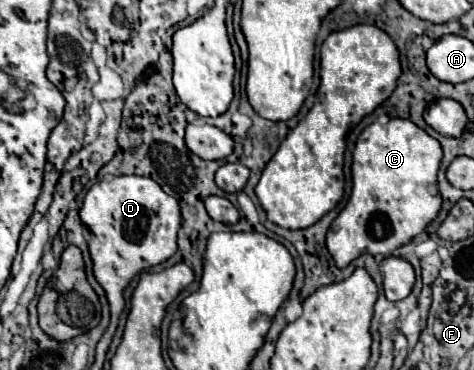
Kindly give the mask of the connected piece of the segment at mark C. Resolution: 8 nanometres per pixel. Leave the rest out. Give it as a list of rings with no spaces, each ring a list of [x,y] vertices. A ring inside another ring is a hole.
[[[392,118],[392,120],[388,120],[386,124],[378,124],[378,122],[370,124],[370,126],[360,134],[360,138],[358,138],[358,142],[356,142],[356,148],[354,148],[354,154],[352,154],[352,156],[354,156],[354,162],[352,162],[352,182],[354,182],[354,184],[352,184],[350,200],[348,200],[346,208],[338,214],[338,218],[332,222],[332,226],[328,228],[328,234],[326,234],[326,246],[328,246],[328,252],[332,254],[332,258],[334,258],[334,262],[336,262],[338,268],[346,268],[352,260],[356,260],[356,258],[362,256],[364,252],[368,252],[368,254],[384,254],[384,256],[388,256],[388,254],[394,252],[396,248],[408,244],[412,238],[416,238],[420,232],[424,232],[424,228],[438,216],[438,212],[440,212],[440,204],[442,204],[442,198],[440,198],[438,188],[436,188],[436,184],[438,184],[436,174],[438,174],[440,160],[442,160],[442,148],[440,148],[440,142],[434,140],[432,136],[428,136],[428,134],[426,134],[422,128],[418,128],[414,122],[408,122],[408,120],[404,120],[404,118]]]

